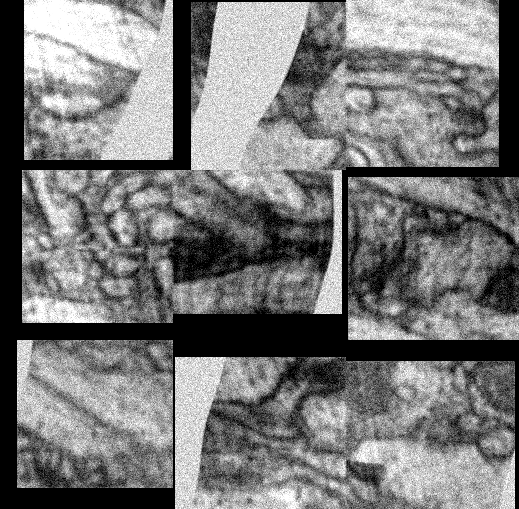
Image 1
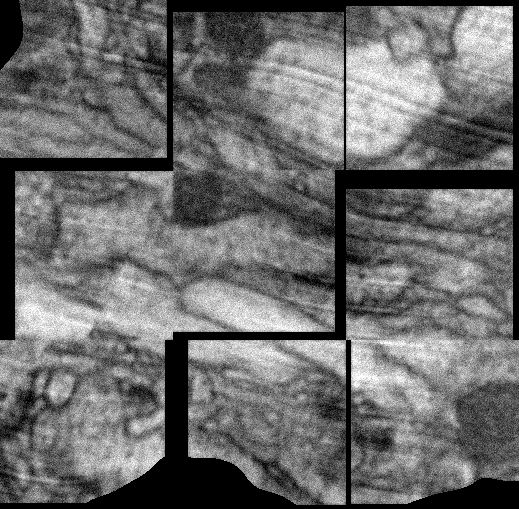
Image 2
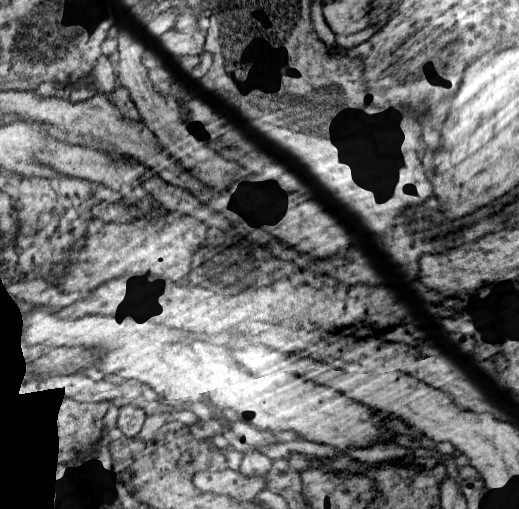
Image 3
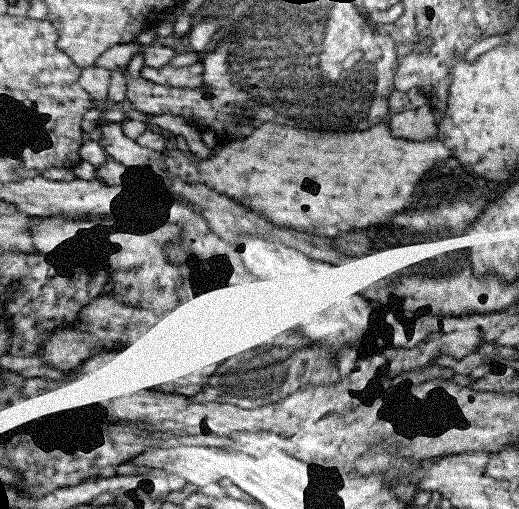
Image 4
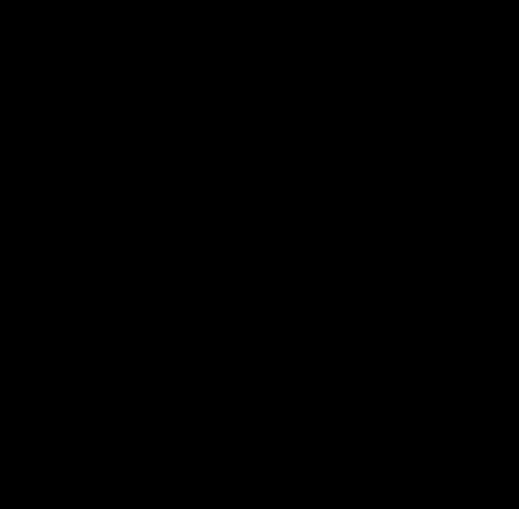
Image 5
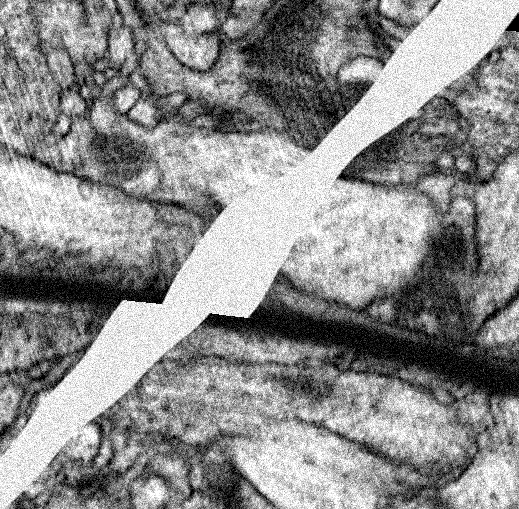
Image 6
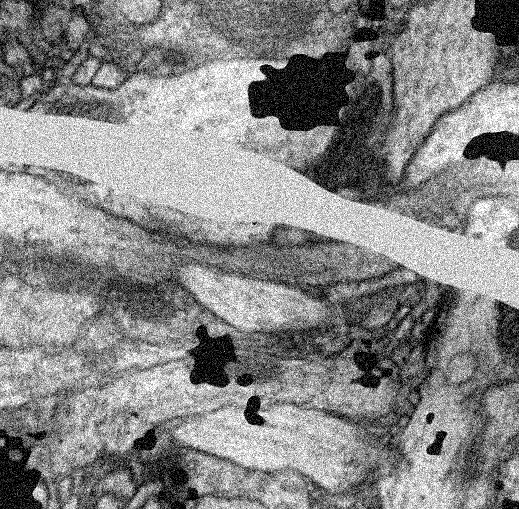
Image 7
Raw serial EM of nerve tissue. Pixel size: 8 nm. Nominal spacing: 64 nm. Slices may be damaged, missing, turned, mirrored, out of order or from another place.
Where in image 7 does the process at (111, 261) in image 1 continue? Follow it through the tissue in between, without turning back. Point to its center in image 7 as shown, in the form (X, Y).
(109, 75)

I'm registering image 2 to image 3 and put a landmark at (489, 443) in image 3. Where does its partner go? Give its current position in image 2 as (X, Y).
(398, 395)

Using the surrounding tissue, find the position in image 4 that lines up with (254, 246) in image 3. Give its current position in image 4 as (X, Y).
(284, 349)

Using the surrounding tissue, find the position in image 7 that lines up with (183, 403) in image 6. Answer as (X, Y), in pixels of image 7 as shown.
(111, 420)

